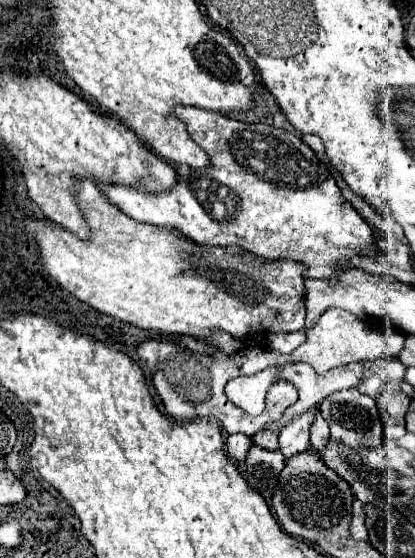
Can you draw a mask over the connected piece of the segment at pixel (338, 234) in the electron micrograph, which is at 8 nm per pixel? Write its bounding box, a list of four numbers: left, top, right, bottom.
[98,107,378,279]

